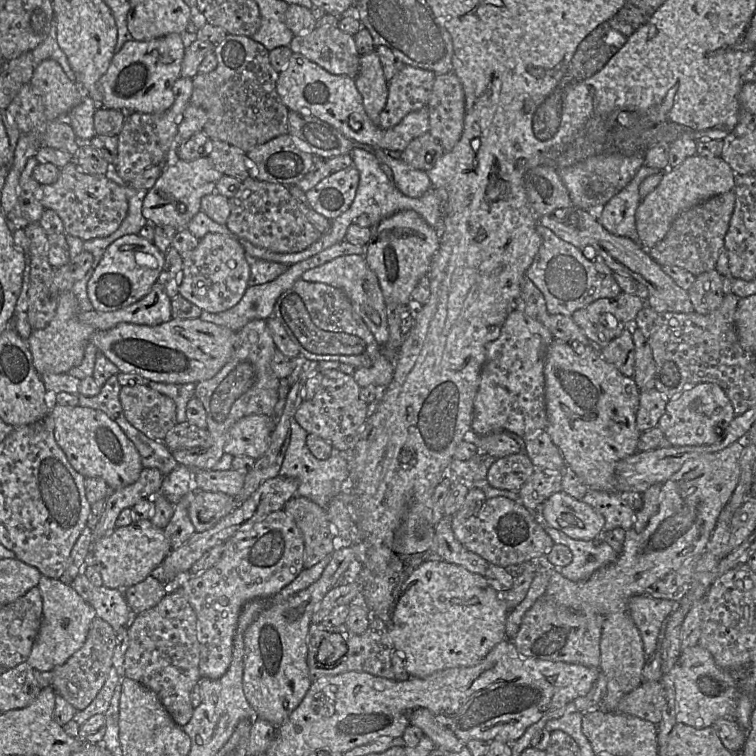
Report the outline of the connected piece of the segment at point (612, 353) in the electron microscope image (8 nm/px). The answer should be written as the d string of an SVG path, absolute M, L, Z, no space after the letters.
M626 328L622 334L606 346L599 348L601 356L625 376L633 377L635 365L635 345L632 329Z

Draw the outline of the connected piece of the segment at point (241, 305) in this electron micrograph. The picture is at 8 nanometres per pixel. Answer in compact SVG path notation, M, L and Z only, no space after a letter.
M343 240L339 243L332 245L331 247L319 252L318 254L311 256L305 260L297 262L294 265L288 267L288 269L280 275L277 279L267 282L261 285L248 286L241 300L232 308L220 312L220 313L210 313L207 311L202 311L200 319L206 322L211 322L218 326L226 327L232 331L238 331L243 328L248 322L255 319L267 320L272 317L274 305L277 299L288 289L290 289L296 281L302 279L302 275L315 267L323 265L326 262L329 262L337 257L345 255L365 255L365 247L361 245L354 245L350 242Z

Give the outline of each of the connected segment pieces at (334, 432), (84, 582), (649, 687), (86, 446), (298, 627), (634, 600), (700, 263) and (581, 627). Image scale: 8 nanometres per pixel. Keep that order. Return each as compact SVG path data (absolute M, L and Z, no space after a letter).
M338 369L327 370L314 397L303 400L294 418L308 434L322 438L334 451L353 449L371 408L360 399L360 388L353 376Z
M82 572L70 586L96 611L96 616L109 623L113 630L129 628L136 614L128 606L123 591L103 585L94 586Z
M659 681L642 682L624 695L615 711L632 715L657 726L664 709L665 692Z
M56 404L50 411L54 422L54 437L74 470L83 477L100 477L117 490L133 484L143 469L134 444L117 423L104 412L92 408Z
M361 541L352 544L339 544L331 554L329 564L316 582L286 601L264 610L247 628L244 634L243 691L248 703L255 711L255 717L264 719L277 728L288 719L289 715L301 703L312 685L307 665L307 636L312 615L326 593L338 585L340 578L347 570L356 570L356 567L364 565L366 552L367 544Z
M646 594L634 595L628 601L628 611L643 643L646 658L659 647L659 632L664 620L671 614L676 602L654 599Z
M731 190L683 211L673 221L665 237L652 248L646 249L649 256L660 266L678 266L695 276L715 269L724 246L735 200L734 190Z
M544 593L535 601L532 607L524 615L513 642L521 657L551 662L580 664L586 667L599 668L602 623L603 617L601 615L586 614L576 611L558 604L550 596Z

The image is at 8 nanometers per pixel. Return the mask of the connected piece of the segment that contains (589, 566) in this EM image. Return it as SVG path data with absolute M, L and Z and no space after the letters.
M548 525L544 529L555 544L565 545L572 552L571 562L567 566L556 568L570 581L587 579L598 569L614 562L618 556L602 534L595 540L585 541L572 539Z

